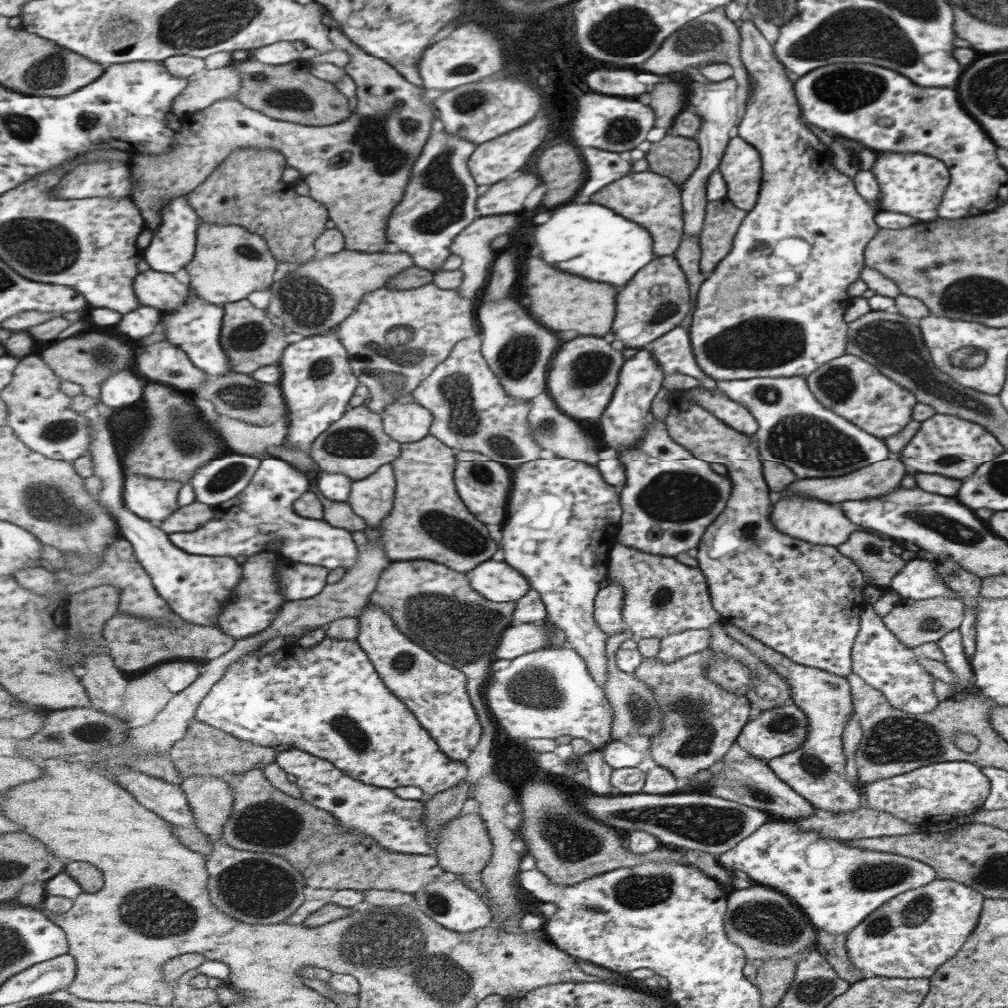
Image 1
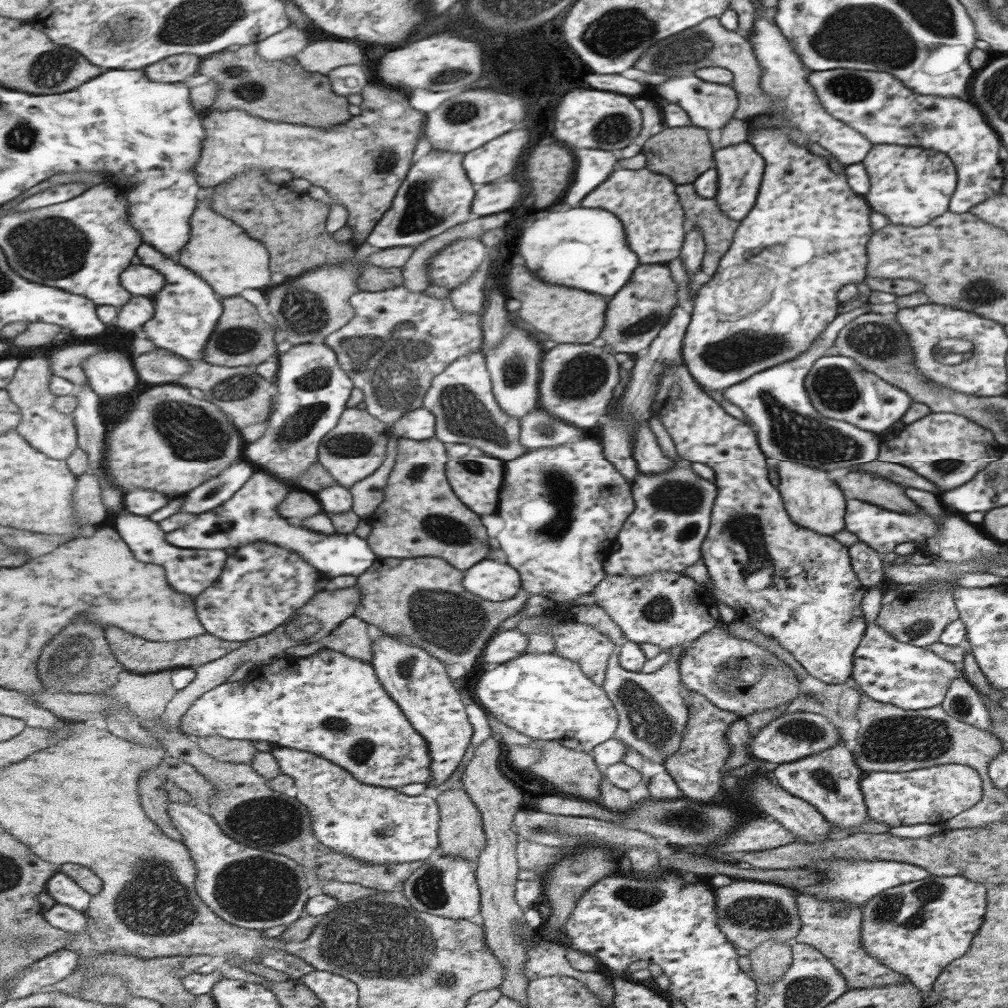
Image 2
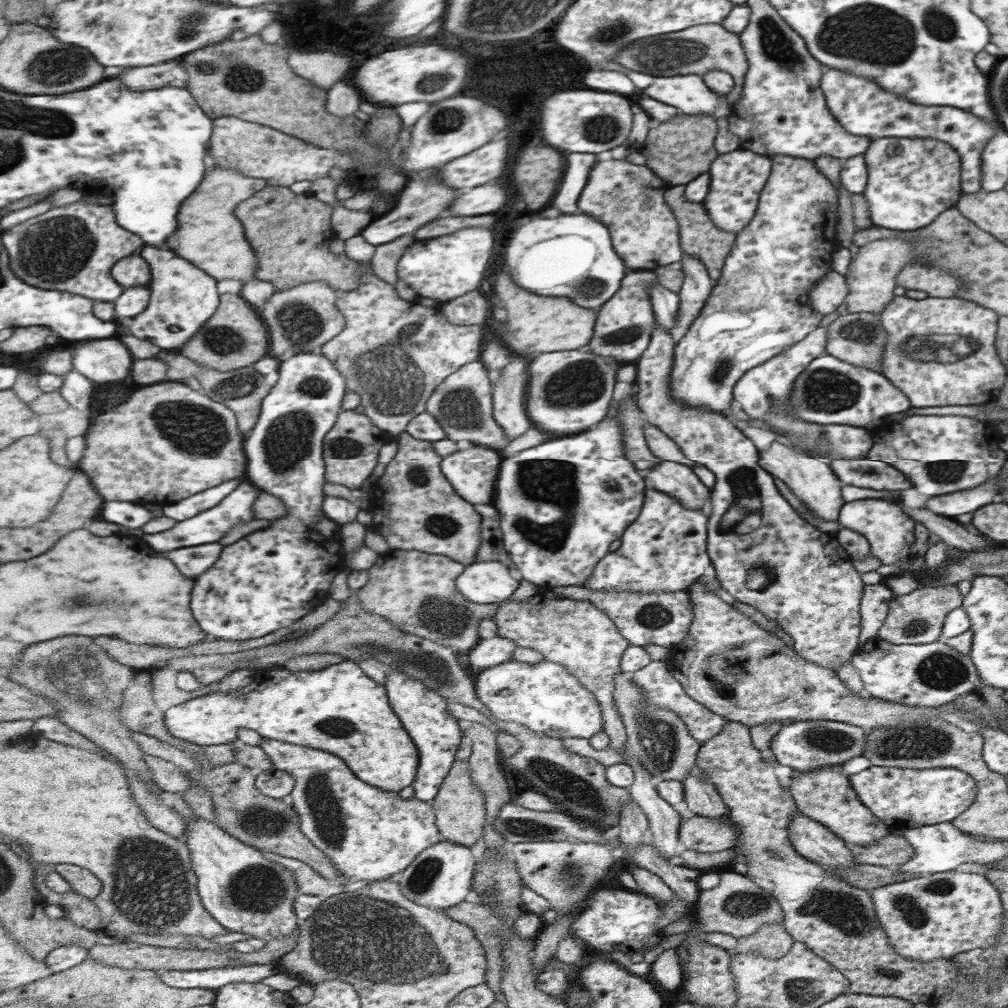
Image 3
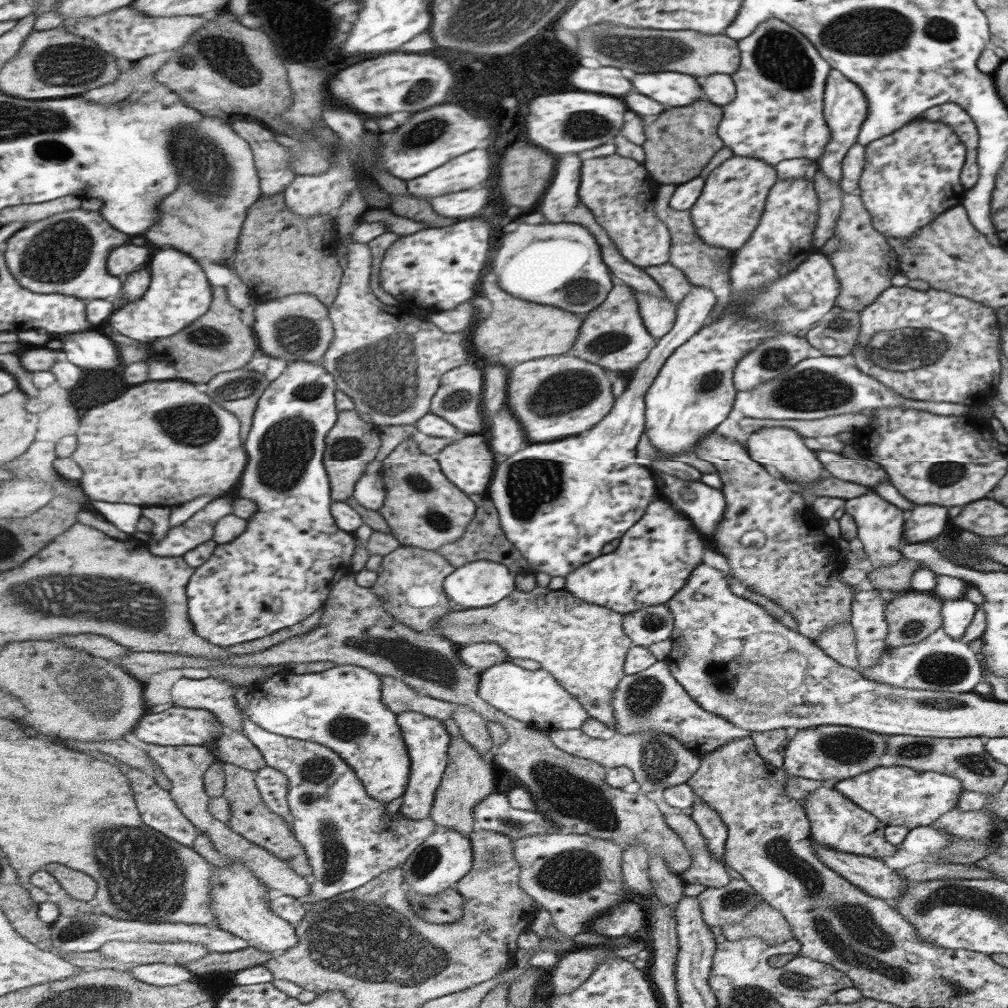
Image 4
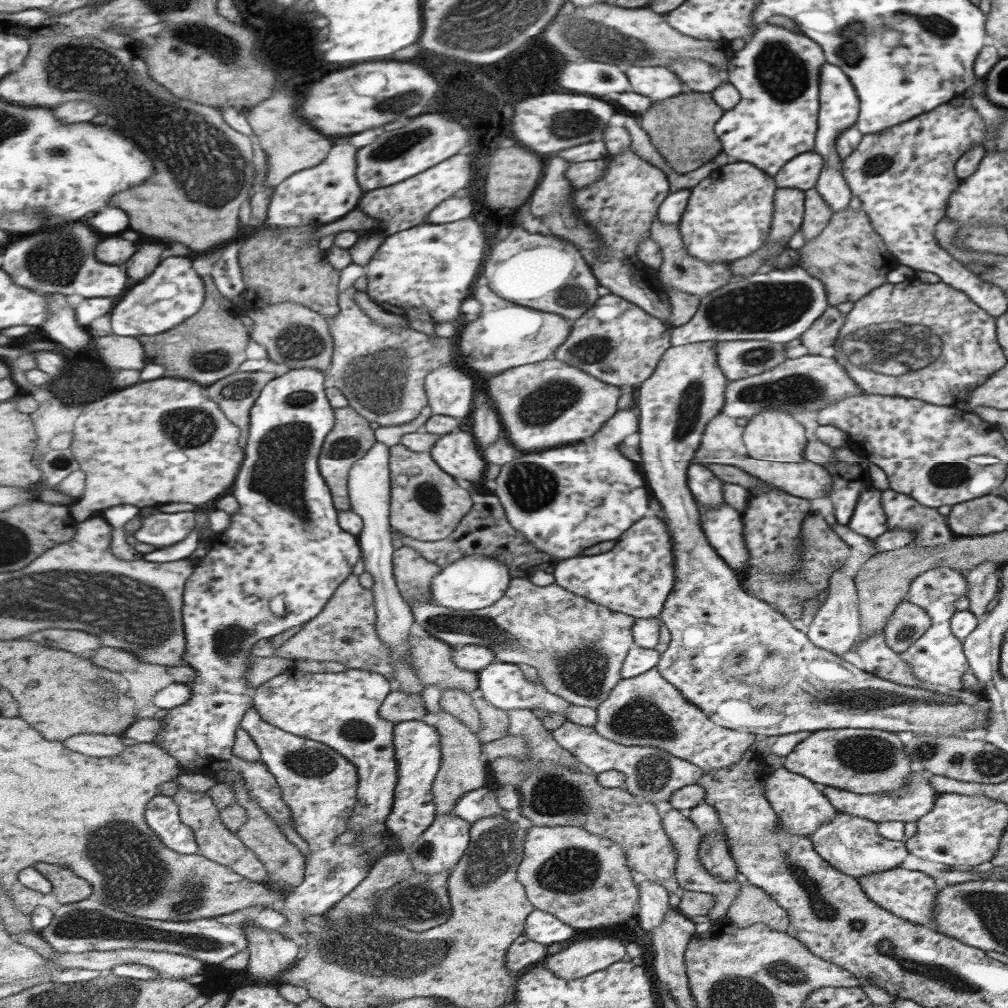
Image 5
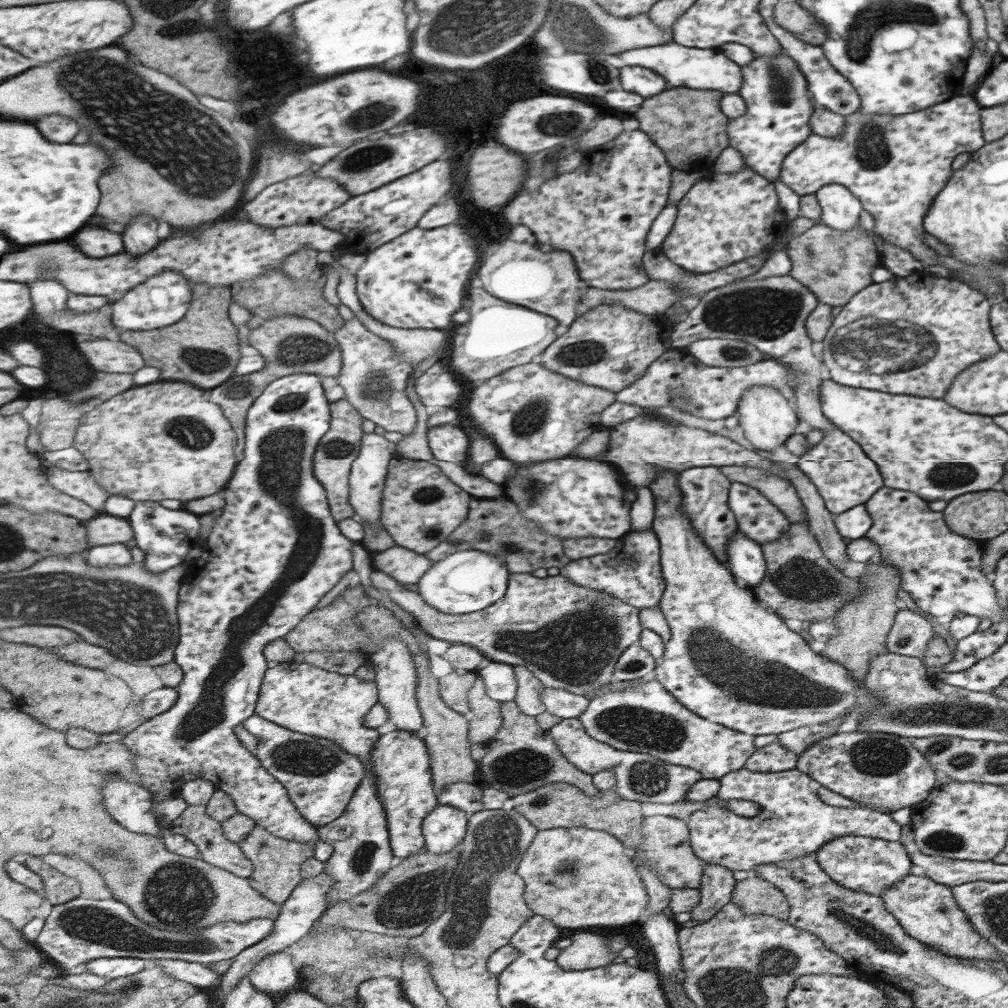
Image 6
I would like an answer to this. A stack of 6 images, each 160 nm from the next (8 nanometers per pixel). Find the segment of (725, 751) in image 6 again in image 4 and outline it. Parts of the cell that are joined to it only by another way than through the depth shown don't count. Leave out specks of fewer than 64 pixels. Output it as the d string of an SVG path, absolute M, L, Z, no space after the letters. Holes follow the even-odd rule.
M656 660L641 672L625 674L614 692L612 707L616 720L613 730L616 733L620 735L641 732L665 733L681 741L685 748L695 752L699 758L721 747L722 744L750 736L750 731L731 724L715 713L707 712L693 700L675 680L666 660Z

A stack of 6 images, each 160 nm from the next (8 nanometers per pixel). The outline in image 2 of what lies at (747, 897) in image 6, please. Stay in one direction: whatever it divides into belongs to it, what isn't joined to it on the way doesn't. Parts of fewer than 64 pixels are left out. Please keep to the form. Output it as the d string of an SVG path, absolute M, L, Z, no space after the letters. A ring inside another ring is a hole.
M772 938L749 950L750 974L760 982L773 982L789 968L792 949Z

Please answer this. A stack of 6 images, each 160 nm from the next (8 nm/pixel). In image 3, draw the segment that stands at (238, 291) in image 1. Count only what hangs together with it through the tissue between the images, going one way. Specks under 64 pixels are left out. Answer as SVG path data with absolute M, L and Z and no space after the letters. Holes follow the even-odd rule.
M208 149L206 156L206 178L203 179L201 188L198 188L183 203L179 212L179 236L171 240L171 244L165 244L179 256L191 260L193 264L199 264L199 268L209 272L219 280L249 280L258 276L260 260L253 245L247 238L246 227L242 220L235 215L237 208L243 202L267 185L268 180L263 178L251 178L245 176L234 168L222 168L213 164L213 157Z

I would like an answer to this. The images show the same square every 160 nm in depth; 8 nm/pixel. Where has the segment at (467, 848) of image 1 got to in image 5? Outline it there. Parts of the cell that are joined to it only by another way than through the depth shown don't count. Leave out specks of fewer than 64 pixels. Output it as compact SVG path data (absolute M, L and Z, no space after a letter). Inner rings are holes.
M440 707L441 711L437 714L438 721L434 724L442 736L442 768L435 779L433 791L434 801L438 808L438 814L451 814L462 796L470 790L481 788L485 782L485 774L467 774L467 772L485 772L485 762L479 760L479 742L475 740L473 732L467 730L467 725L453 716L450 712Z

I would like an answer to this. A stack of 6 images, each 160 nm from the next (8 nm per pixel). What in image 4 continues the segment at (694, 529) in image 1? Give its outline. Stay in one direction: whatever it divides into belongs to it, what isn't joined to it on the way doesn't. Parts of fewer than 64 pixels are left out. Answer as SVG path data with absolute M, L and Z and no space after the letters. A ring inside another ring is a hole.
M652 500L642 518L619 538L613 552L603 554L575 568L567 577L563 589L591 604L625 614L639 608L667 602L683 587L691 571L703 558L699 534L689 519L675 514L669 504Z

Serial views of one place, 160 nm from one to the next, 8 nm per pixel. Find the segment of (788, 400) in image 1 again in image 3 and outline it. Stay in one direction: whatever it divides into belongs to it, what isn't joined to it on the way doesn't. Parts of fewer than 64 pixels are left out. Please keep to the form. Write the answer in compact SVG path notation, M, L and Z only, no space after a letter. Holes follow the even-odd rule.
M817 327L806 338L791 345L787 351L772 356L759 366L750 368L734 384L733 400L740 404L742 412L745 412L749 419L763 420L777 434L776 440L790 445L805 456L816 458L825 456L829 457L829 460L864 458L872 447L868 429L842 424L815 424L794 417L786 411L786 402L792 394L794 380L814 359L824 353L827 342L828 328Z

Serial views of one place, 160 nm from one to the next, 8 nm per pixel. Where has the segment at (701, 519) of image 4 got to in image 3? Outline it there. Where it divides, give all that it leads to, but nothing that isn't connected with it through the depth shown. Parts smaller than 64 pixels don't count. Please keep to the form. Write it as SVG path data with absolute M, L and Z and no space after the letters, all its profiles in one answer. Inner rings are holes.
M660 460L657 461L657 464L654 464L654 467L648 468L645 471L643 478L648 480L651 488L675 497L688 509L706 510L709 507L710 489L698 479L698 476L694 474L693 469L688 466L676 462Z

